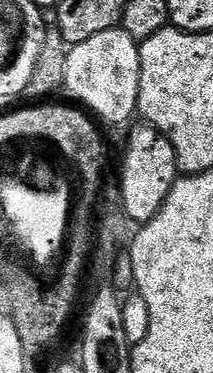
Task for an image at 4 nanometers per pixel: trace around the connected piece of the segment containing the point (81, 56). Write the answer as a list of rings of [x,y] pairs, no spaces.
[[[122,28],[99,32],[84,43],[72,45],[67,51],[66,93],[71,93],[76,98],[74,101],[90,111],[100,123],[108,122],[111,126],[119,126],[131,117],[136,117],[139,108],[140,76],[139,43]]]

